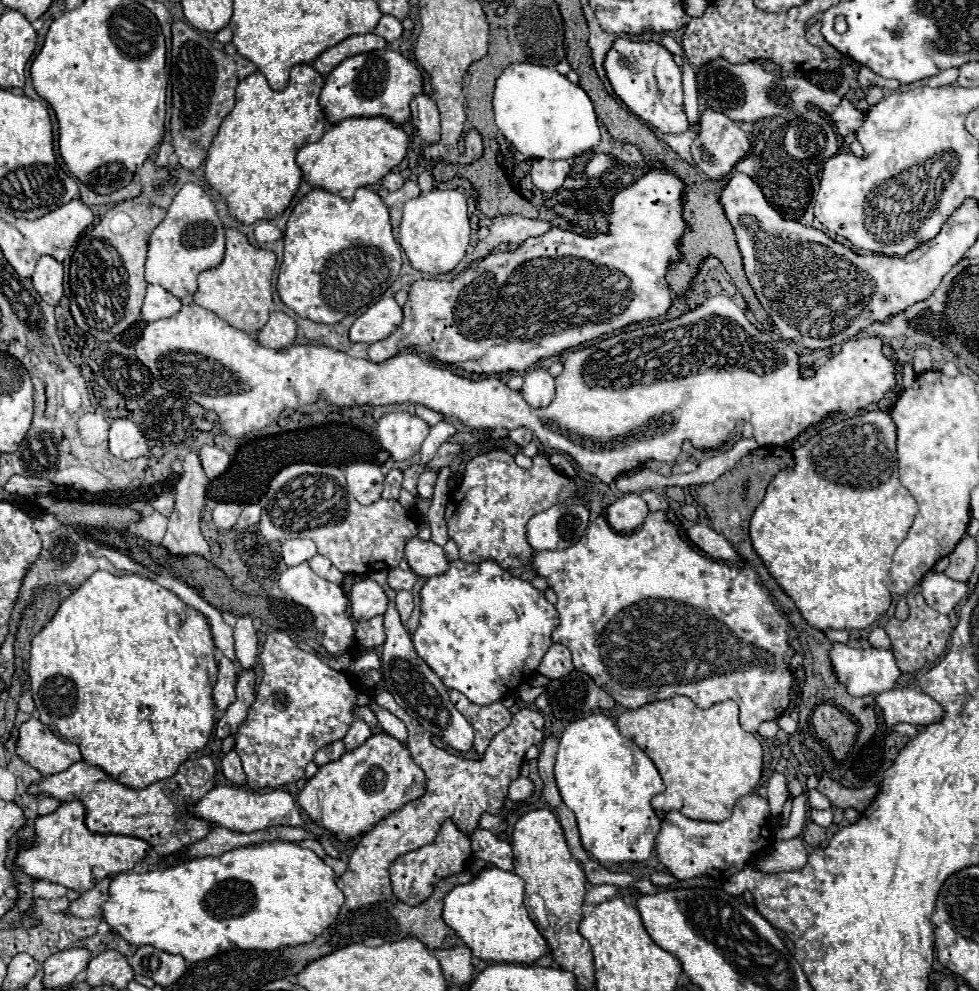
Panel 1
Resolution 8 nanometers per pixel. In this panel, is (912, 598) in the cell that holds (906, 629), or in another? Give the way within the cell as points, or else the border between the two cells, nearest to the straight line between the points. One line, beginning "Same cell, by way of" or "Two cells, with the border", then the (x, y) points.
Same cell, by way of (912, 620)

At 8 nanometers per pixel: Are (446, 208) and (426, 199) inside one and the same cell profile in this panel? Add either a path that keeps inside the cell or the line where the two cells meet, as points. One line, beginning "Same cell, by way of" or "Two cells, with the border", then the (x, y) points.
Same cell, by way of (436, 200)

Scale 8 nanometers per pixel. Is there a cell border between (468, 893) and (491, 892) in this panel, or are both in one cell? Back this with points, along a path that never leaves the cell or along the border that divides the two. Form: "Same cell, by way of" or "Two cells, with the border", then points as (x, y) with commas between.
Same cell, by way of (478, 890)

